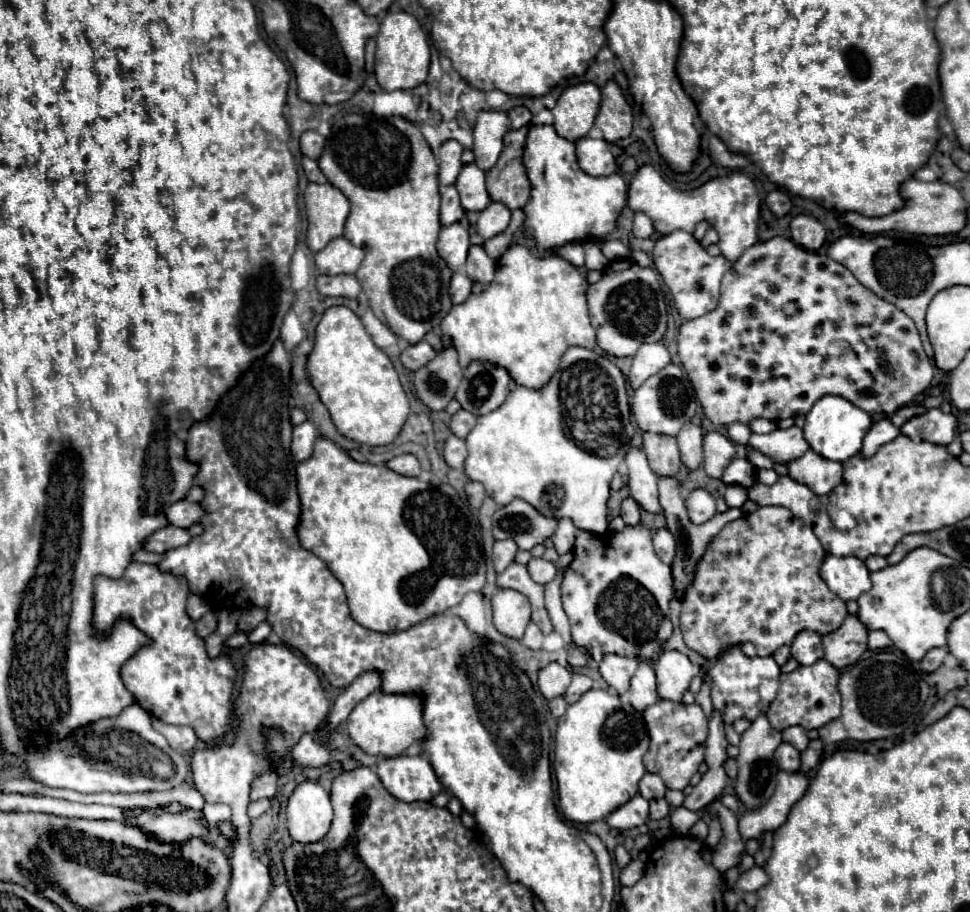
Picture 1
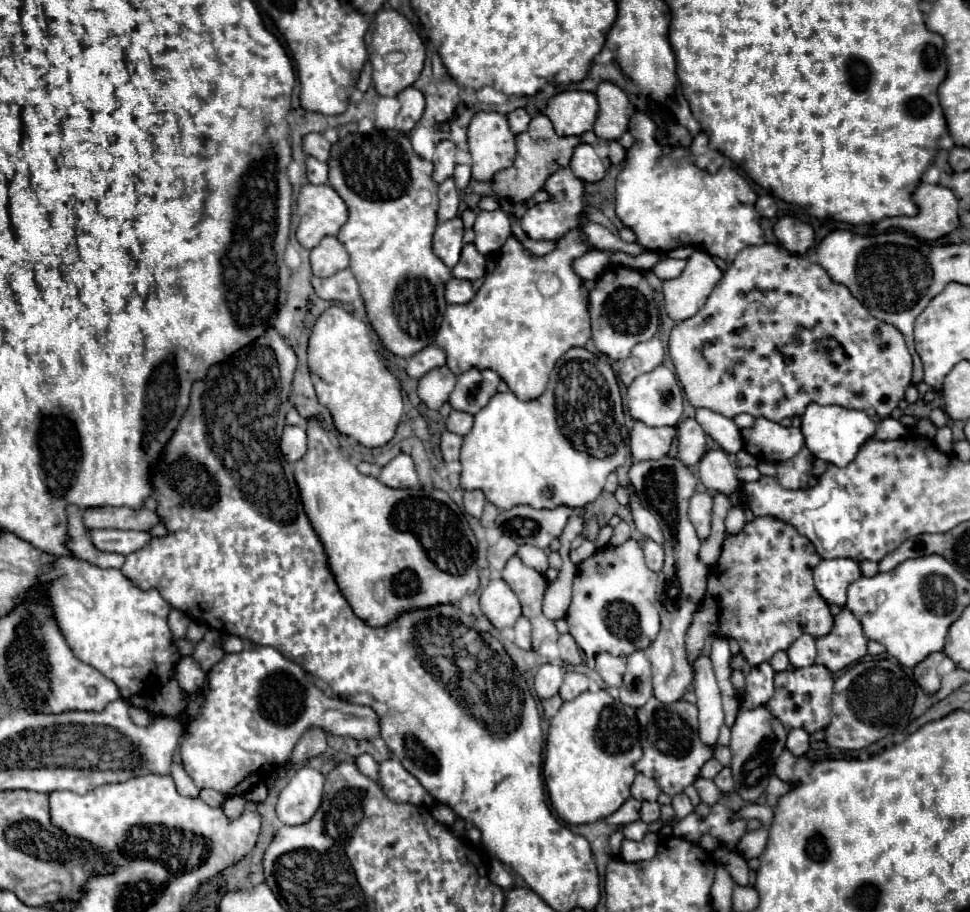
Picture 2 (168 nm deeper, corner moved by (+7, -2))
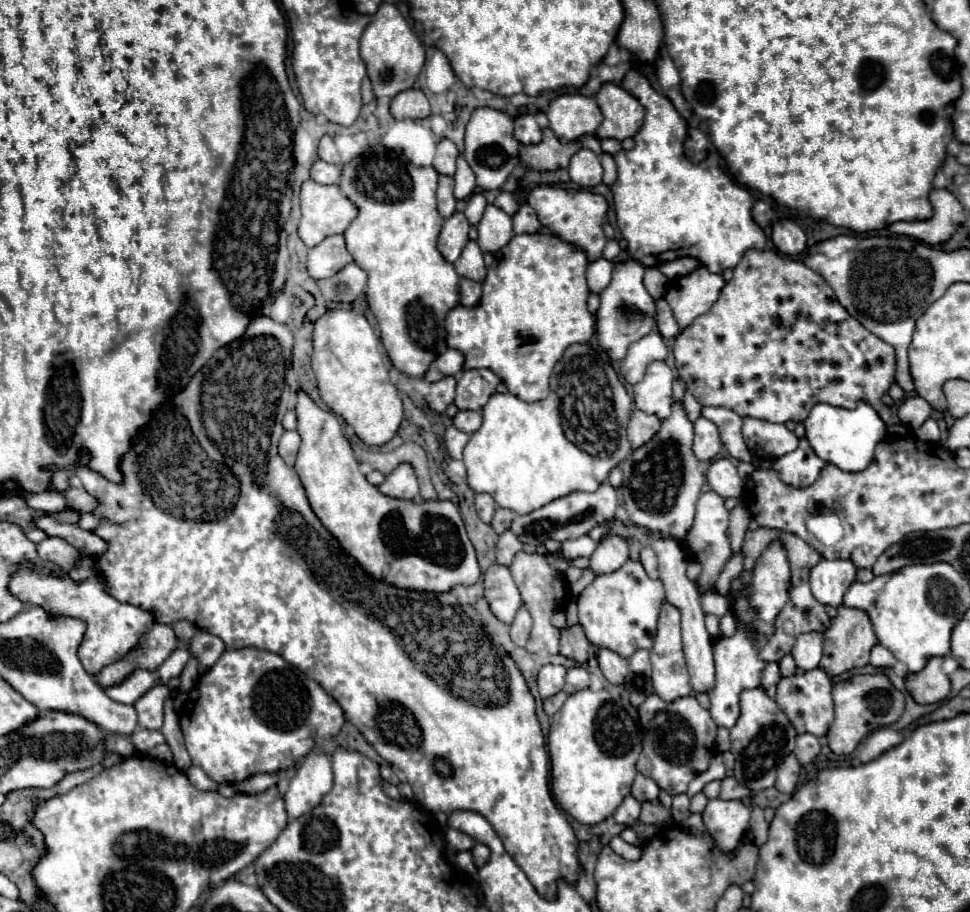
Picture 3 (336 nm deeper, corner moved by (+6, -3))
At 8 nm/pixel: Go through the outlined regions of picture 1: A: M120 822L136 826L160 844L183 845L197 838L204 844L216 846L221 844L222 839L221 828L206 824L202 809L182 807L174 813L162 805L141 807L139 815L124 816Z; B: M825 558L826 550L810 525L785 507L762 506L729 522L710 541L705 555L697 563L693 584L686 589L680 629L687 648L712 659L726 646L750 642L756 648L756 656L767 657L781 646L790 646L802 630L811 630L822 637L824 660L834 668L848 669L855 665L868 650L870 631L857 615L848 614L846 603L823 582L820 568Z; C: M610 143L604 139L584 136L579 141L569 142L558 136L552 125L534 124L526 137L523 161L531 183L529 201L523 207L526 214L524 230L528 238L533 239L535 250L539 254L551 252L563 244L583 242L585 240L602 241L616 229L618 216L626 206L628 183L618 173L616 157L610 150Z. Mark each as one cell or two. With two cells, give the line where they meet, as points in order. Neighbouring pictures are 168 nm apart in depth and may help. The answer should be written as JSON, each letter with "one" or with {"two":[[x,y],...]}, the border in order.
{"A":"one","B":{"two":[[848,614],[837,629],[826,633],[822,637]]},"C":{"two":[[576,142],[575,156],[578,165],[584,171],[595,176],[617,172]]}}

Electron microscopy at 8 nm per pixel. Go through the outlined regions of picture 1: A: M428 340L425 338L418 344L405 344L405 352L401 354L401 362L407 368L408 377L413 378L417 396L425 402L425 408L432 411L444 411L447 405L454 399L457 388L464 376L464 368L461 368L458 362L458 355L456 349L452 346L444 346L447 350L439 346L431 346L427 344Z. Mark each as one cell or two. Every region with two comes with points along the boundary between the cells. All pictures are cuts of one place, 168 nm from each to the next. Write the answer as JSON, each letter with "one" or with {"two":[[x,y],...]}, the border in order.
{"A":{"two":[[437,346],[436,354],[424,365],[409,374]]}}

